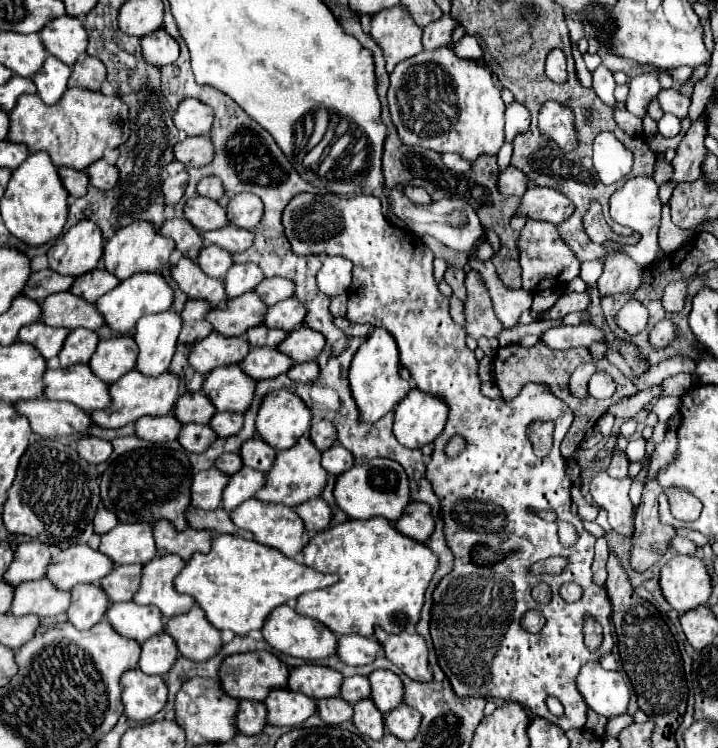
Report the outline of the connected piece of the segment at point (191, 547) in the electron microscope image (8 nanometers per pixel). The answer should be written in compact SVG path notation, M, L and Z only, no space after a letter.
M159 519L153 525L153 537L157 539L157 551L159 555L175 553L181 559L189 561L195 551L207 553L213 543L211 531L199 531L199 529L185 529L177 531L173 523L167 523L167 519Z

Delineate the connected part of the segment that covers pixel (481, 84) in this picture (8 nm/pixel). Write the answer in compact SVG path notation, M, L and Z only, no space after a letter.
M439 47L439 51L421 51L413 59L397 63L395 71L391 73L389 109L397 133L407 145L419 145L437 153L457 153L469 161L475 161L479 155L497 155L499 147L505 141L505 103L501 99L499 87L495 87L493 73L487 69L485 61L463 59L453 51L453 47Z

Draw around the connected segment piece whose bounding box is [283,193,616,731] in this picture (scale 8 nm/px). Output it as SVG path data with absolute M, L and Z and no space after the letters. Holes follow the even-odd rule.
M303 193L291 199L291 203L285 207L283 227L297 255L311 255L311 253L325 251L329 255L343 255L353 261L355 265L353 283L347 291L349 293L347 319L355 323L371 323L375 327L387 329L397 341L401 365L411 371L411 377L415 379L415 387L443 397L449 405L449 421L443 433L435 439L435 449L427 465L427 479L431 481L435 495L441 499L447 543L455 553L455 567L437 585L433 593L433 609L431 609L433 645L439 657L439 665L447 673L455 693L469 695L469 697L483 697L483 699L495 697L503 701L517 701L525 705L533 715L549 719L551 723L559 725L563 731L583 729L589 707L583 703L583 697L579 695L575 687L575 675L579 673L583 663L589 663L589 661L599 663L603 655L611 653L616 639L611 623L611 599L607 595L607 589L593 583L591 565L593 565L595 537L589 531L585 531L579 515L571 513L573 481L567 475L567 461L559 453L559 445L573 421L571 409L567 407L567 403L561 403L559 399L555 399L555 395L551 395L551 389L541 383L527 383L523 391L511 401L505 401L505 399L495 401L481 393L481 379L477 375L479 363L473 351L469 351L465 345L463 327L459 327L449 315L449 299L439 293L433 281L431 251L423 245L423 241L417 235L411 235L411 231L385 221L381 211L381 201L377 197L357 195L357 199L355 197L343 199L337 195ZM533 421L555 423L553 447L551 447L551 453L543 459L533 455L533 445L527 435L527 429ZM455 433L461 433L469 443L457 459L449 459L443 453L443 447L449 441L449 437L453 437ZM527 507L535 507L541 511L551 509L557 515L557 521L573 523L579 531L577 545L573 549L565 549L557 537L557 521L549 523L537 515L529 515ZM479 549L491 549L491 551L503 553L505 557L497 563L481 565L479 557L475 557ZM553 555L567 559L563 573L541 575L541 577L533 577L529 573L531 563L553 557ZM567 581L573 581L581 585L583 589L583 597L571 605L567 605L559 597L559 587ZM537 583L547 583L551 587L553 599L549 605L541 605L531 597L531 589ZM531 609L541 611L547 619L545 627L539 633L527 633L519 623L521 615ZM585 617L593 617L603 627L603 645L599 647L597 653L589 653L583 643ZM549 695L557 697L563 703L565 707L563 717L555 717L549 713L545 705L545 699Z

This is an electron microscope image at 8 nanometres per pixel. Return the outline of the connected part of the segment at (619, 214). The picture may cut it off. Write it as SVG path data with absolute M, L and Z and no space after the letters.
M635 177L635 179L627 179L627 183L617 189L611 197L611 219L621 223L621 225L629 225L633 227L633 231L641 233L641 241L636 245L622 245L620 243L607 241L602 244L608 255L616 253L624 253L627 257L635 259L635 263L639 263L641 267L651 265L651 261L657 255L657 229L659 229L659 219L661 219L661 201L659 201L659 185L651 179L651 177Z

